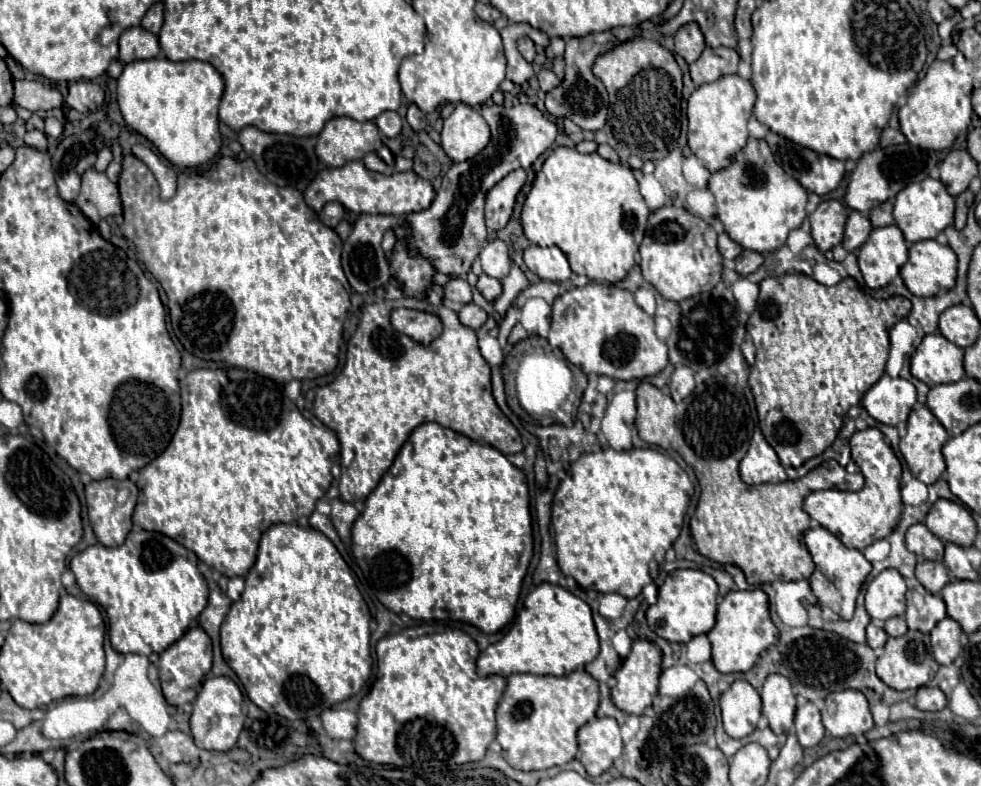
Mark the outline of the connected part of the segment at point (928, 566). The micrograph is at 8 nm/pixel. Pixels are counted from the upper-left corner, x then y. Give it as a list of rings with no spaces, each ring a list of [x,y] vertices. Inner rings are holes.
[[[920,561],[916,565],[916,579],[924,585],[924,589],[932,595],[940,593],[942,587],[950,581],[948,569],[940,561]]]

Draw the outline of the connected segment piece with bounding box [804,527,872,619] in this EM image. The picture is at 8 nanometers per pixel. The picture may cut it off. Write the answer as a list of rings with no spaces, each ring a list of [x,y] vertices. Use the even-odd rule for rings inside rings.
[[[824,527],[808,529],[804,533],[804,543],[806,543],[806,547],[808,547],[808,551],[810,551],[810,555],[812,555],[814,563],[816,563],[816,571],[810,577],[810,585],[812,585],[814,595],[818,597],[818,603],[828,605],[842,619],[852,617],[860,587],[866,581],[868,573],[872,571],[870,561],[858,549],[848,549],[836,535],[832,535]]]

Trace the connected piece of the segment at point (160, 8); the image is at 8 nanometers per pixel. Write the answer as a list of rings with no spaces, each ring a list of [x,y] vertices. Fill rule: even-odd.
[[[162,3],[152,5],[152,7],[146,11],[144,19],[142,19],[142,27],[144,27],[146,31],[150,31],[150,33],[158,35],[160,27],[162,27],[162,21],[164,21],[164,19],[162,19],[162,15],[164,15],[164,5],[162,5]]]

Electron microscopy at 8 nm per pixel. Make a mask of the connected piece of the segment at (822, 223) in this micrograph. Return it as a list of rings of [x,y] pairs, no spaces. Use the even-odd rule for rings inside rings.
[[[830,199],[818,205],[818,209],[810,215],[810,229],[812,239],[820,247],[820,251],[828,251],[834,245],[842,243],[846,219],[848,215],[844,203]]]

